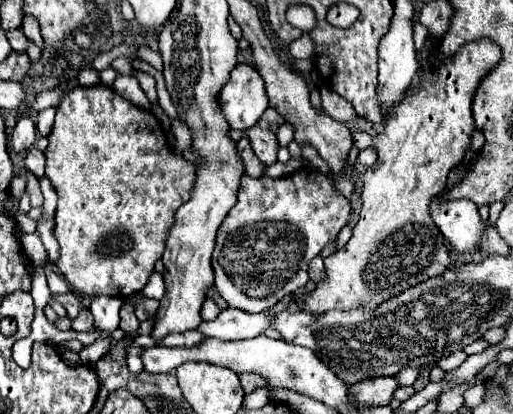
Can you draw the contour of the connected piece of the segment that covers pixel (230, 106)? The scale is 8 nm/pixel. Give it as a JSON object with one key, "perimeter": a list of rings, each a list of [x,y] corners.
{"perimeter":[[[236,65],[218,95],[218,105],[230,129],[246,131],[246,97],[266,97],[264,81],[250,65]]]}

